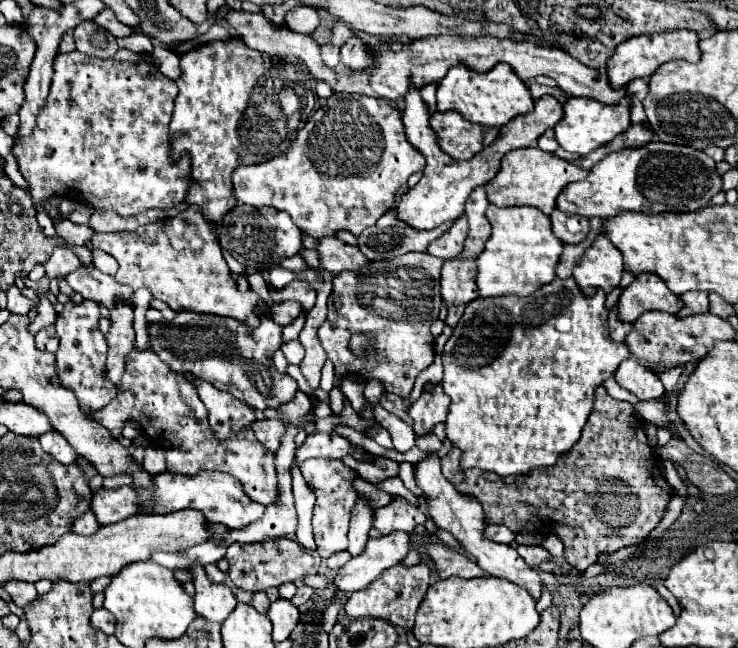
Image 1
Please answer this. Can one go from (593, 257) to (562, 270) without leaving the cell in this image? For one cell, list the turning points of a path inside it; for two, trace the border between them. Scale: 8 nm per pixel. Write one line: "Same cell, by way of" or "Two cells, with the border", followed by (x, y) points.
Two cells, with the border (572, 277), (574, 266), (577, 266), (577, 261), (580, 258), (582, 258), (584, 252), (586, 252), (587, 249)

